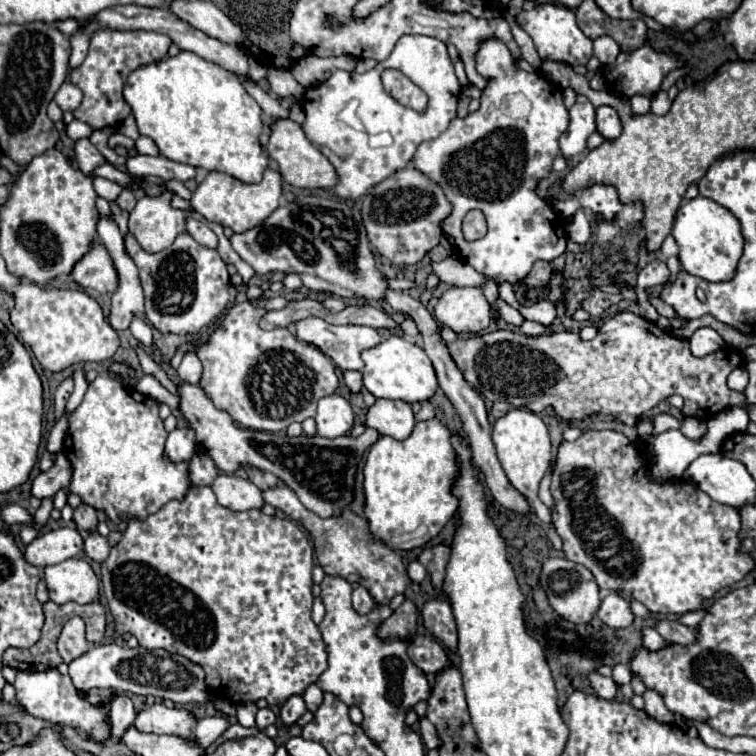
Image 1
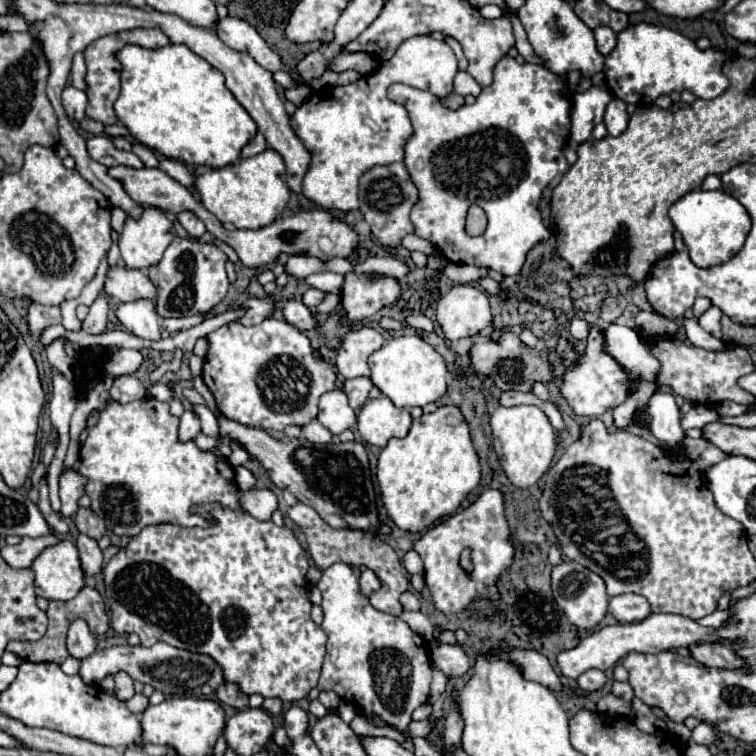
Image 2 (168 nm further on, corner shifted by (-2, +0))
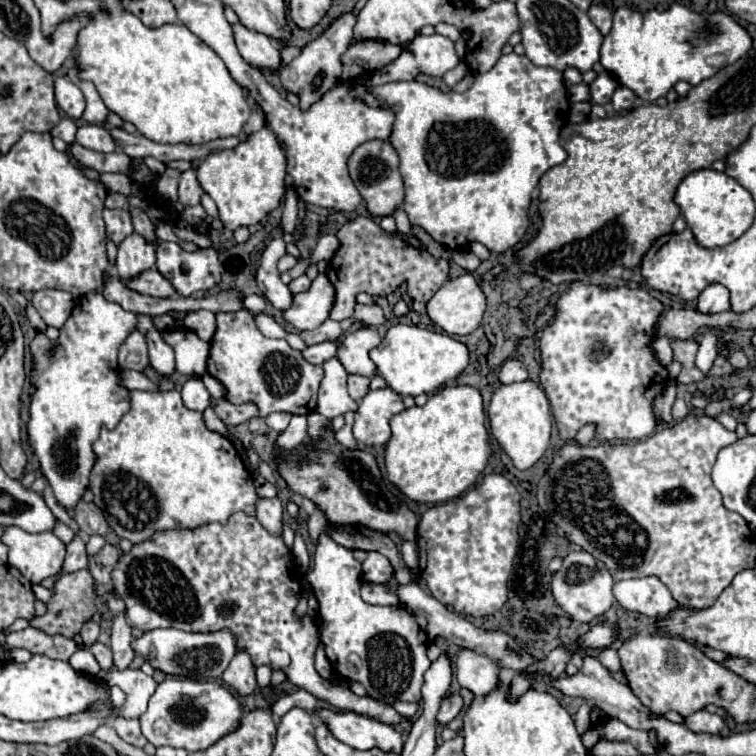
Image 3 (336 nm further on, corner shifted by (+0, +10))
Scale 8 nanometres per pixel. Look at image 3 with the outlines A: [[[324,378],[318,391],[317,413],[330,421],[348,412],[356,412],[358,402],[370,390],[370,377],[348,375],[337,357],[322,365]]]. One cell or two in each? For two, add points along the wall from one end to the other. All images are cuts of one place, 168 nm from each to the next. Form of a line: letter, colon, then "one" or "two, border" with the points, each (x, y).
A: two, border (348, 375), (347, 393), (357, 403)

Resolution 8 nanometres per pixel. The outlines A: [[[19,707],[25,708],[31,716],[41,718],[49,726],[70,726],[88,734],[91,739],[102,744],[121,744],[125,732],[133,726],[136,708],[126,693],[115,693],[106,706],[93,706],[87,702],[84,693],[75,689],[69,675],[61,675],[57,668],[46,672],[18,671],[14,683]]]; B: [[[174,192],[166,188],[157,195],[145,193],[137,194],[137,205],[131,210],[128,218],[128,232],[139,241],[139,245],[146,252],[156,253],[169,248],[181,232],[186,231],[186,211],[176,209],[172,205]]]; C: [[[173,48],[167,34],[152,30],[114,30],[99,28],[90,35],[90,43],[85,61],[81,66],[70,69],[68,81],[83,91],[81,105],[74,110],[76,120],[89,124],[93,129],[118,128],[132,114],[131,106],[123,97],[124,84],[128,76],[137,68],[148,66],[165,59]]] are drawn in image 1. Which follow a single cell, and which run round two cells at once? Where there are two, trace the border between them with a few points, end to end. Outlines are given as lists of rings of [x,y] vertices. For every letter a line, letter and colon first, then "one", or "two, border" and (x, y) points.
A: two, border (108, 707), (106, 718), (110, 725), (109, 741)
B: one
C: one

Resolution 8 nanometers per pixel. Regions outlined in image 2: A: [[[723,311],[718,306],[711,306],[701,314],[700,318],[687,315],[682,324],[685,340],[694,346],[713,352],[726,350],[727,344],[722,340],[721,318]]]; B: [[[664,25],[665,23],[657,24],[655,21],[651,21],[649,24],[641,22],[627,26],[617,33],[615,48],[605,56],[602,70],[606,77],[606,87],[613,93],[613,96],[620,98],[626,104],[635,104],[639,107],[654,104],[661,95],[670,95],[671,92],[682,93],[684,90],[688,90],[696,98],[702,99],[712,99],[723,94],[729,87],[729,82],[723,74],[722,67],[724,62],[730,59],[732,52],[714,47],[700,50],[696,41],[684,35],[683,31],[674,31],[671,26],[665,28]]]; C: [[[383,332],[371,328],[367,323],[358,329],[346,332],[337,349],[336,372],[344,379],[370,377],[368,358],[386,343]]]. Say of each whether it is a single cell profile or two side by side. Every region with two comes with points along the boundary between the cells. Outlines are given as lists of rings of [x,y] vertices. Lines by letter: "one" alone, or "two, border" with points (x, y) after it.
A: two, border (697, 318), (697, 322), (706, 331), (720, 339)
B: one
C: one

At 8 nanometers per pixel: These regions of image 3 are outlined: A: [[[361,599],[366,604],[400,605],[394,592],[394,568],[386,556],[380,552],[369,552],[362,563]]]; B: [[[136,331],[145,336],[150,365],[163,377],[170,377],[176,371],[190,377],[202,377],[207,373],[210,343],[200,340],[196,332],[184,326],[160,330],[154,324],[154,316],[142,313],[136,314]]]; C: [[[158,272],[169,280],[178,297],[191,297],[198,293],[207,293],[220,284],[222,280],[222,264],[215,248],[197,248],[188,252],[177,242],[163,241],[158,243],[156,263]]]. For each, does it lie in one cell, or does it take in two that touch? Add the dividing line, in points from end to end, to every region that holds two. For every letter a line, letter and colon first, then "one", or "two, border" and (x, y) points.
A: two, border (393, 579), (379, 584), (363, 584)
B: two, border (162, 330), (161, 336), (174, 351), (176, 370)
C: one

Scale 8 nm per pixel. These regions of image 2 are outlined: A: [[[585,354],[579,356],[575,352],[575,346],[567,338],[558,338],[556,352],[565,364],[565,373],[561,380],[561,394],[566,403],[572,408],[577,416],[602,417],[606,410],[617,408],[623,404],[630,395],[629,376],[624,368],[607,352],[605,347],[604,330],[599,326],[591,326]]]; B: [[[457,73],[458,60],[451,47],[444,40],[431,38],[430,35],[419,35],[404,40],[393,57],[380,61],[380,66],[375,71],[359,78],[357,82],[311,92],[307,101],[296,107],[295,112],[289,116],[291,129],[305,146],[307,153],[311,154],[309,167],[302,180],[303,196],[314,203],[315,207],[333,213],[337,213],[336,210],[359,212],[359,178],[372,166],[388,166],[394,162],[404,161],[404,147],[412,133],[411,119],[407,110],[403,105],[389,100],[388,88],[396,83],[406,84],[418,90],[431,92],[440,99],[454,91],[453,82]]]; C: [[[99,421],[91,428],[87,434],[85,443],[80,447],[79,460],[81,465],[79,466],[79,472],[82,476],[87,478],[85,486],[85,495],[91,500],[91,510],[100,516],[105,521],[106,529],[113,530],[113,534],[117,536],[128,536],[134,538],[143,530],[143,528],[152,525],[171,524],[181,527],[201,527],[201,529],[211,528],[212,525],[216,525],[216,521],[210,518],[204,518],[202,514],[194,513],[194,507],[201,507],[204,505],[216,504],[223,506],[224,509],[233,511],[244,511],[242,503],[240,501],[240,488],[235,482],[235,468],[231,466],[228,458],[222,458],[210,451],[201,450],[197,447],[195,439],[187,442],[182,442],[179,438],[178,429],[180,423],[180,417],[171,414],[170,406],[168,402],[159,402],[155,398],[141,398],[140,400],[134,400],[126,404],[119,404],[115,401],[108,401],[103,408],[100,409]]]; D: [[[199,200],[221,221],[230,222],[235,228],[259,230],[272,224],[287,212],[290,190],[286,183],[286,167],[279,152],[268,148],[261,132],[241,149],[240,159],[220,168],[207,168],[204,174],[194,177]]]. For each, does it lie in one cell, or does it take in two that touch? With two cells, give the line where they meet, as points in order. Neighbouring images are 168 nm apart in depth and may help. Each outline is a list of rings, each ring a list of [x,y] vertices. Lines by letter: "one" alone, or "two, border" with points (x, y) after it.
A: one
B: one
C: one
D: two, border (267, 146), (264, 150), (251, 157), (240, 159)

